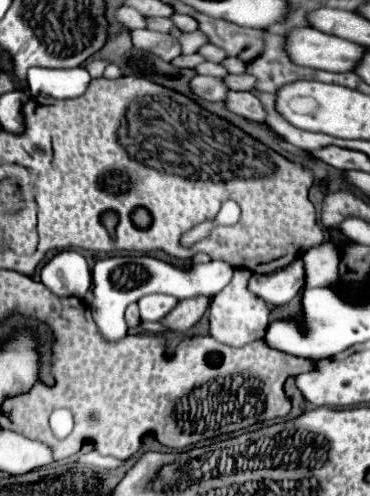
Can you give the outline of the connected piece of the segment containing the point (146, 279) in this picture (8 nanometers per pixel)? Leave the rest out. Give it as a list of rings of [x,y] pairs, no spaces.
[[[113,256],[97,260],[93,266],[93,282],[95,282],[95,300],[91,306],[92,317],[100,333],[109,342],[119,341],[127,334],[127,324],[123,322],[123,312],[131,302],[137,302],[145,294],[161,292],[171,294],[175,298],[191,298],[191,296],[207,296],[213,298],[219,290],[223,290],[233,276],[233,268],[225,262],[213,260],[209,264],[199,264],[187,270],[179,270],[167,262],[161,262],[151,256]]]

